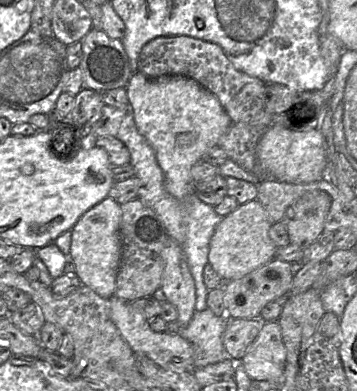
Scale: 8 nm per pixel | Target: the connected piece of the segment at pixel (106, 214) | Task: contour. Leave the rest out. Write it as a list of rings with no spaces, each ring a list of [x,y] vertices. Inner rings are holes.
[[[106,197],[86,211],[72,227],[70,255],[76,267],[76,275],[82,284],[105,299],[114,296],[116,276],[121,257],[120,205]]]

